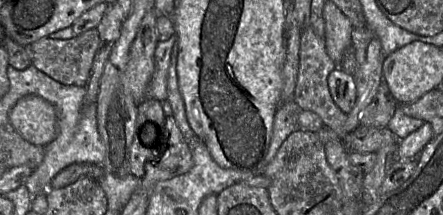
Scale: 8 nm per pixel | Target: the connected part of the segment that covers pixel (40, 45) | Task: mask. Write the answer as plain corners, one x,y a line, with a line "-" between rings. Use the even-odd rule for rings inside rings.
91,29
71,39
45,37
25,46
25,51
30,58
31,65
54,81
65,86
86,88
99,44
97,29

